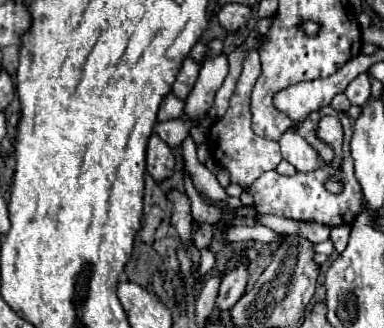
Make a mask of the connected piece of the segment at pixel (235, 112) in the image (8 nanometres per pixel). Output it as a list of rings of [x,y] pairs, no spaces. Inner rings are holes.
[[[250,49],[246,53],[248,55],[242,61],[242,75],[230,97],[230,107],[228,107],[226,115],[212,125],[209,134],[211,134],[210,150],[213,150],[213,156],[222,168],[230,173],[231,183],[249,188],[262,173],[276,169],[276,165],[280,163],[280,145],[276,141],[258,137],[250,127],[250,123],[252,123],[250,93],[252,93],[254,81],[260,75],[260,59],[258,59],[256,49]]]

